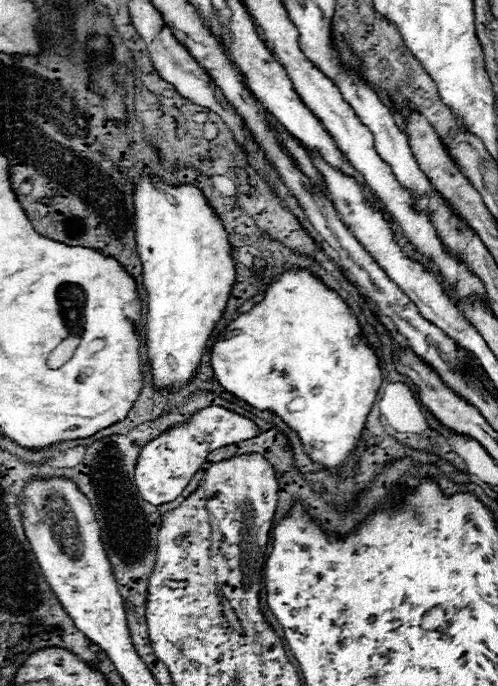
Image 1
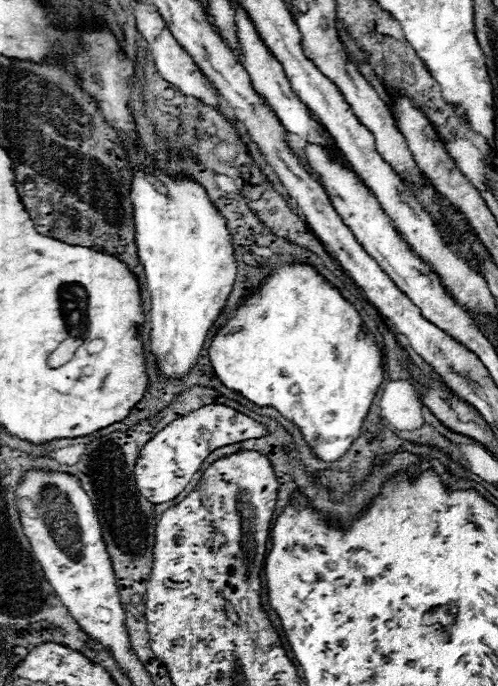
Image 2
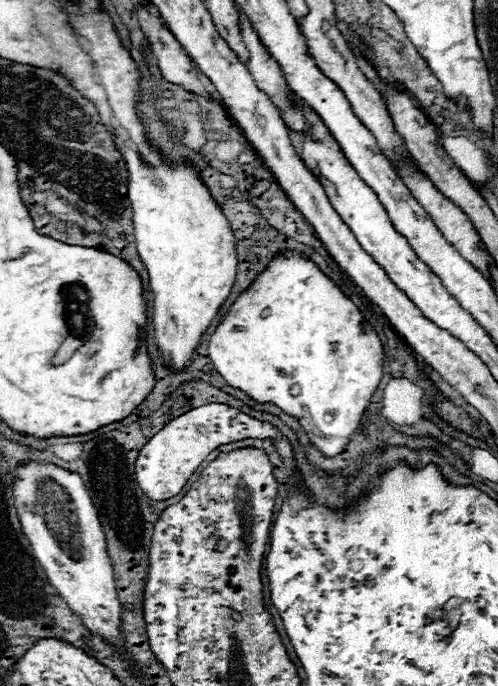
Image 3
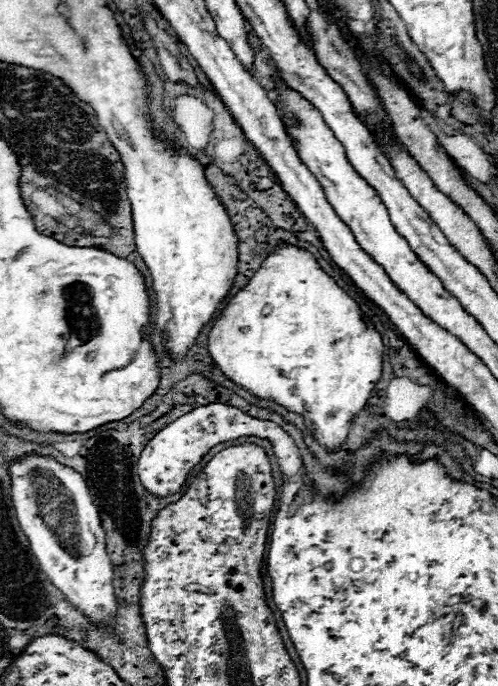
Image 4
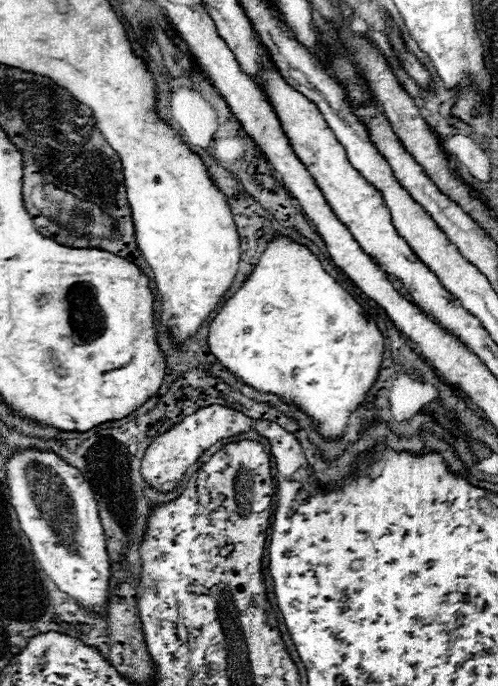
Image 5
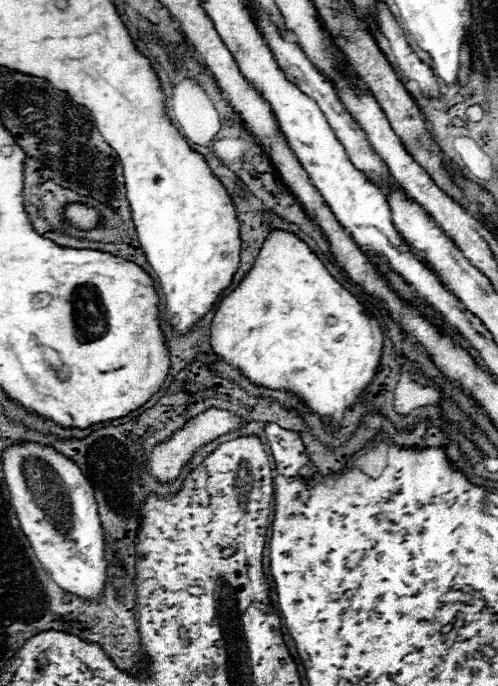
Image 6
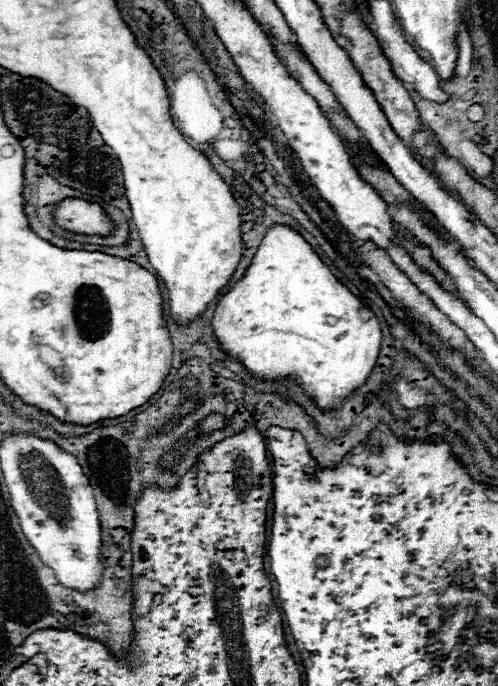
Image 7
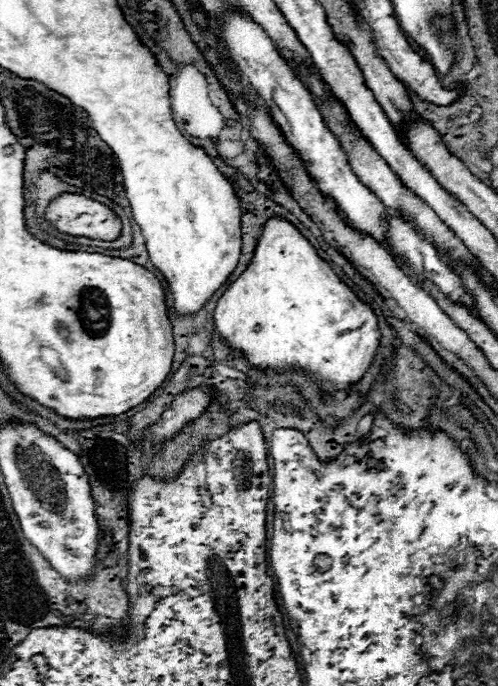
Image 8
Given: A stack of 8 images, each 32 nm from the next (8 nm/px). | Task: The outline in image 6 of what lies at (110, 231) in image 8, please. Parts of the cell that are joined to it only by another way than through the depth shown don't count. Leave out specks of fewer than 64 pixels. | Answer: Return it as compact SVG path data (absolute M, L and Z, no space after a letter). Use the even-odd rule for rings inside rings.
M72 204L68 206L66 210L66 218L70 220L72 226L78 226L78 228L94 228L98 224L98 212L92 210L92 208L86 208L82 204Z

